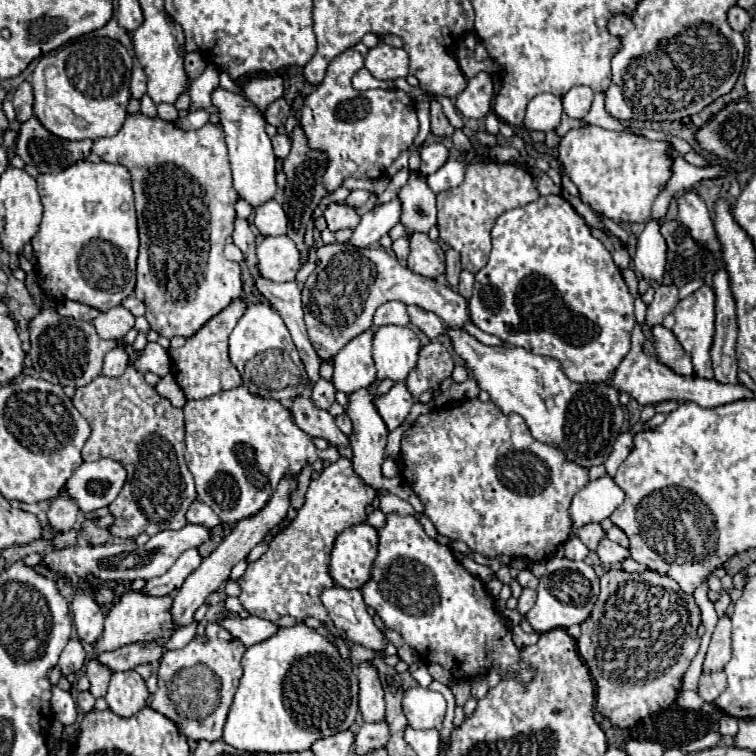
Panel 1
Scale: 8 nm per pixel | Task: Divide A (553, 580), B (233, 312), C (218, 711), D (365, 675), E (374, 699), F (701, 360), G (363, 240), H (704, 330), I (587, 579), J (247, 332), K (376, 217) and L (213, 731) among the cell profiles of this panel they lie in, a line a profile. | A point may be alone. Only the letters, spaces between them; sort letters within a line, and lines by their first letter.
A I
B
C L
D E
F H
G K
J

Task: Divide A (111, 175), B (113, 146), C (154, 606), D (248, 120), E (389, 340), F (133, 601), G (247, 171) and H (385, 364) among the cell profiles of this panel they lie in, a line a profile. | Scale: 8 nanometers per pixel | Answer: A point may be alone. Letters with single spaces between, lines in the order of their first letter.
A
B
C F
D G
E H

